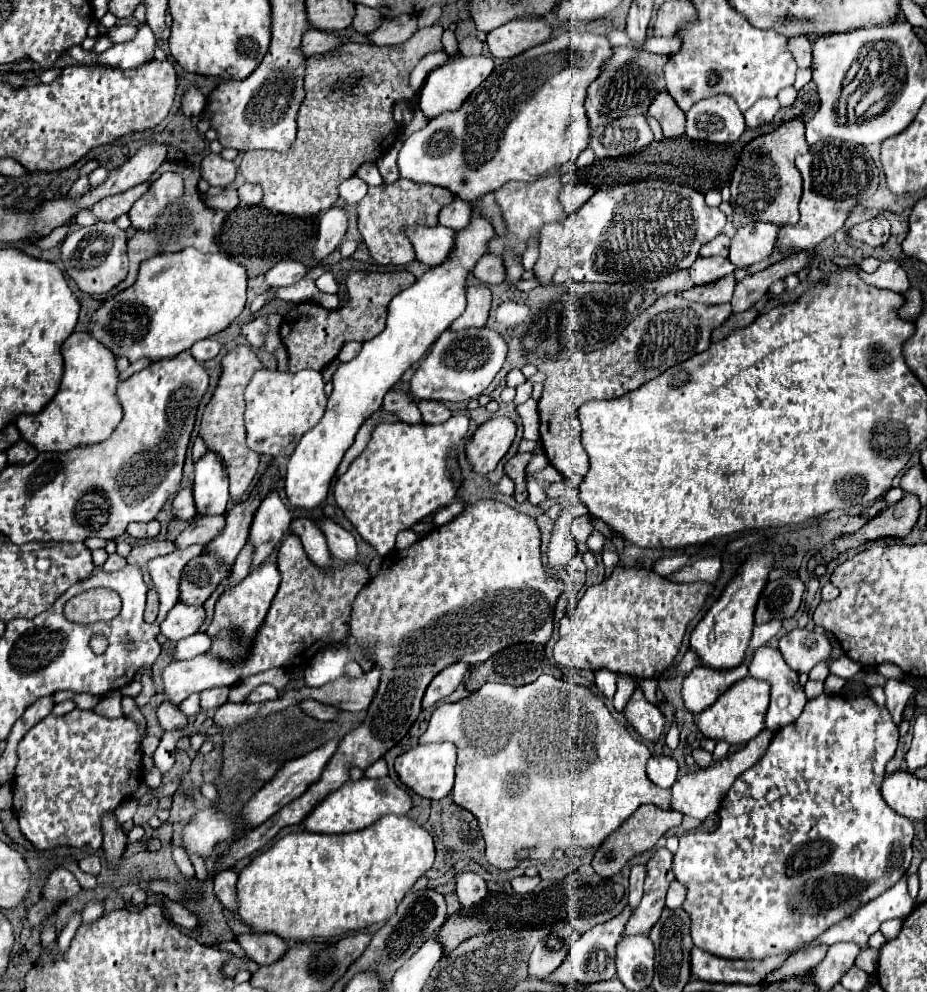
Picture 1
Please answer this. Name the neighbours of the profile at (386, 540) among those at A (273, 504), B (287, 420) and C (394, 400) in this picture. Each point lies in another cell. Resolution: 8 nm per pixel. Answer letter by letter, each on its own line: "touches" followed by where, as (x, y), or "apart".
A: apart
B: apart
C: touches (409, 423)

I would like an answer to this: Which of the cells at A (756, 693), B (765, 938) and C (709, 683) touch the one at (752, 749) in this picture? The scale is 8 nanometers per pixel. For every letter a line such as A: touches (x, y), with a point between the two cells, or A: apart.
A: touches (754, 737)
B: touches (745, 770)
C: apart

